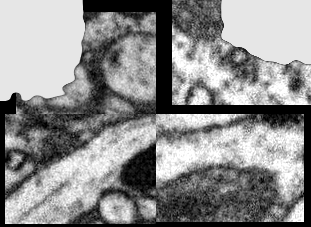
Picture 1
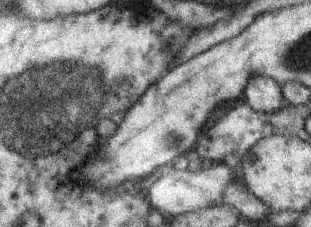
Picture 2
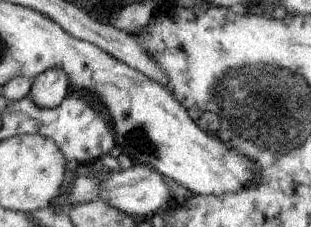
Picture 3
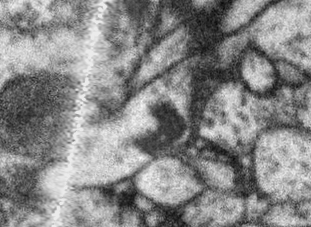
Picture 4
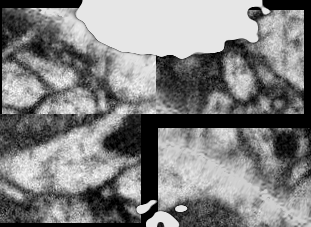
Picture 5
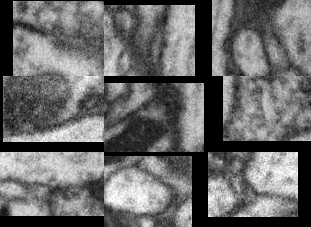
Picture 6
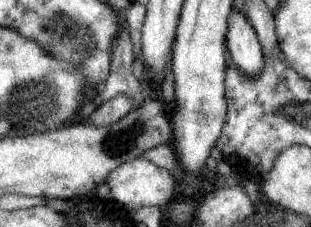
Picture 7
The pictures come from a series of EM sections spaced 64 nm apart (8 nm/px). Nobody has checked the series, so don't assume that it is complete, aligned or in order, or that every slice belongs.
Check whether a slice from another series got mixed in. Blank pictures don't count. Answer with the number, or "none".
none

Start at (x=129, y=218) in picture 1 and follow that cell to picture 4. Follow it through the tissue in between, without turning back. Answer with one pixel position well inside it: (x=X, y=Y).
(x=257, y=72)

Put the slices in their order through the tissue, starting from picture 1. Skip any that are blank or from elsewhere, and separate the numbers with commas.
1, 2, 3, 4, 5, 6, 7

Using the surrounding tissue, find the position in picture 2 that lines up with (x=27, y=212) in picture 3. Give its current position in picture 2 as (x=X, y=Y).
(x=283, y=212)

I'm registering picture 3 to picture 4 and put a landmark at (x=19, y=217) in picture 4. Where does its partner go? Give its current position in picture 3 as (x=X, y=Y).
(x=290, y=209)

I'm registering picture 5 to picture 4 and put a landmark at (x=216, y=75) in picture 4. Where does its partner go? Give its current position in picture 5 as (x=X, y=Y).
(x=202, y=90)

